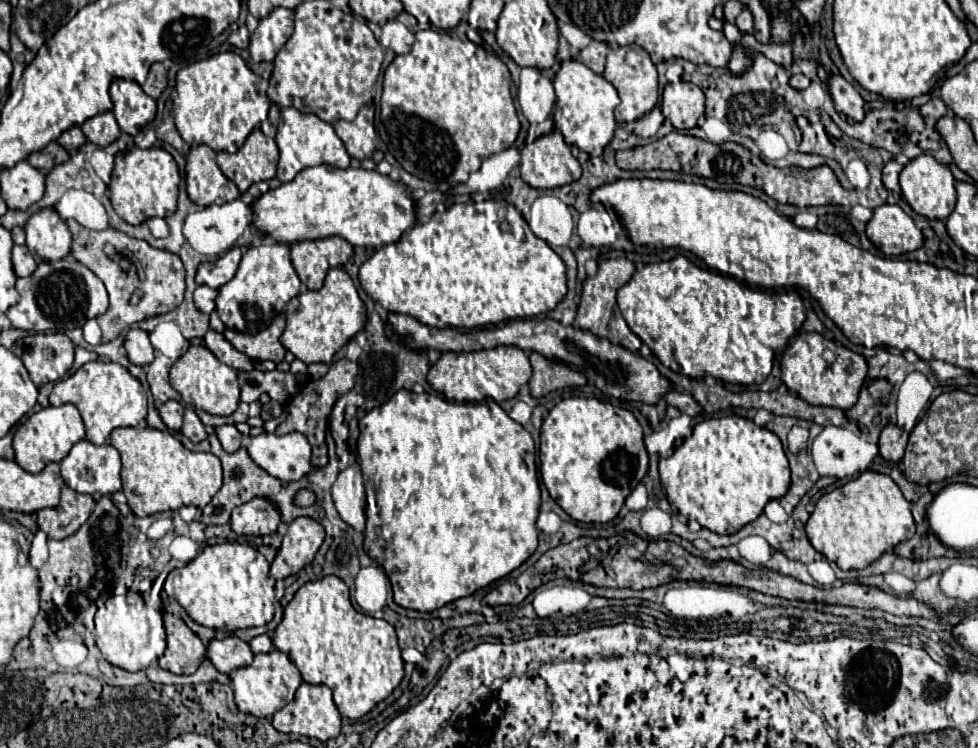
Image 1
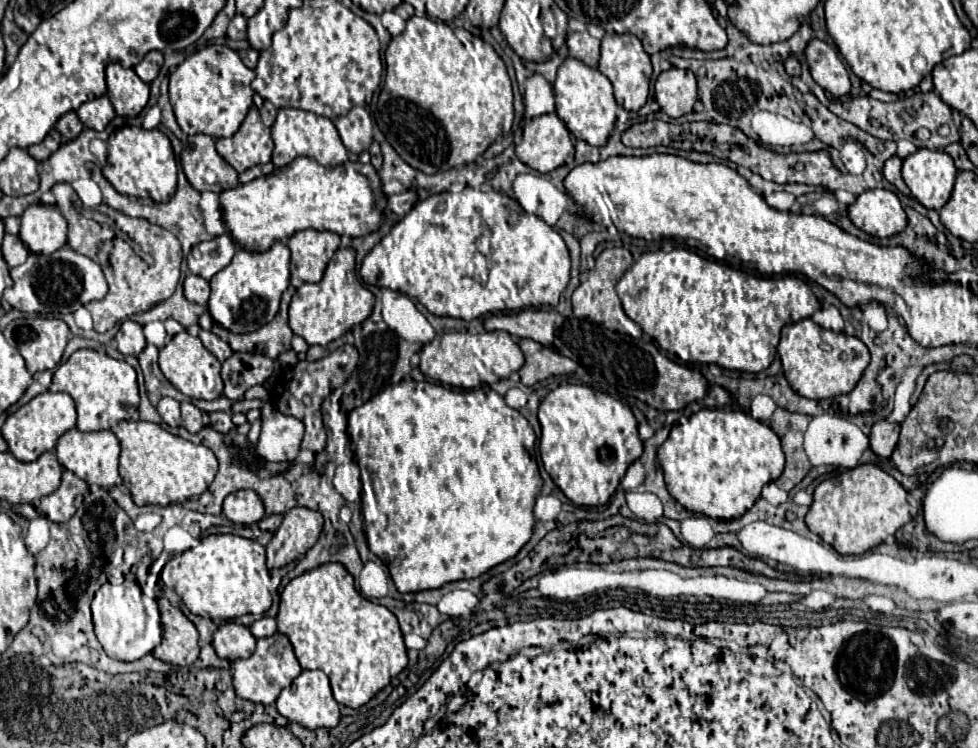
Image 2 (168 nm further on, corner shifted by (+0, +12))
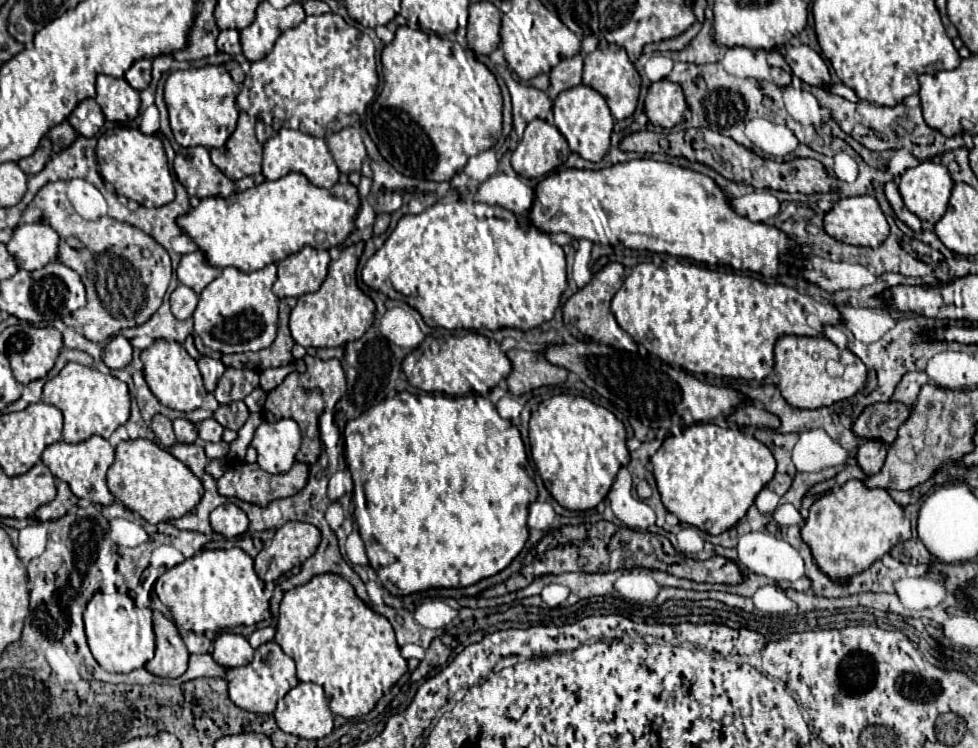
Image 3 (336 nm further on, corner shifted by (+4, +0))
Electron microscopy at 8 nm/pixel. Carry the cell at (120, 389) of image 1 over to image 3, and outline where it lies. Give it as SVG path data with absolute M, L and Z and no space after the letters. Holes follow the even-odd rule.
M69 362L55 378L45 382L41 400L57 406L63 412L63 440L69 444L79 444L95 434L109 438L119 426L123 426L129 420L131 398L127 384L111 374L101 374L97 368L75 362Z

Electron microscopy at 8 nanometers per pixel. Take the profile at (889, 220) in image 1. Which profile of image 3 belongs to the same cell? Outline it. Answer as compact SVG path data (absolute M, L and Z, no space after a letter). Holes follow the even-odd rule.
M873 196L839 200L825 214L825 232L839 242L877 248L889 236L889 224Z

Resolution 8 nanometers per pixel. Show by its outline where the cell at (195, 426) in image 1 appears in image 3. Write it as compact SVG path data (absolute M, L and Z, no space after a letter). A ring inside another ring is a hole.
M177 418L173 420L173 430L175 430L175 436L177 436L177 442L195 442L197 440L197 428L193 422L185 420L185 418Z

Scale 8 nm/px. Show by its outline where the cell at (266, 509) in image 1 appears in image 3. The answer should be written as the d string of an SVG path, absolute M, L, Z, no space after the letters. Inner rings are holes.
M223 504L211 512L211 526L217 534L235 538L247 532L249 518L237 504Z

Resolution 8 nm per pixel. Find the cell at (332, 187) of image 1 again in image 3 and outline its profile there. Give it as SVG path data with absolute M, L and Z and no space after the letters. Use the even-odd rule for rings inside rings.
M293 172L275 182L265 180L245 192L235 192L229 198L205 198L197 208L191 208L191 214L179 218L179 226L205 252L211 266L235 266L243 272L255 272L303 246L325 250L341 246L355 232L357 212L359 204L353 208L345 196L335 196L331 190L319 188L303 174ZM317 234L323 234L323 238L319 240Z

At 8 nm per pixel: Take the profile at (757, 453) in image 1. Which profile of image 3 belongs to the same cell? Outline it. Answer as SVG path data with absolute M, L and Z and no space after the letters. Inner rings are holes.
M693 424L679 434L667 436L663 446L651 458L653 474L657 480L657 490L661 494L663 506L679 518L681 524L697 526L709 534L721 534L731 530L753 506L755 496L771 482L775 476L775 458L767 446L763 446L751 434L741 430L721 428L717 424Z

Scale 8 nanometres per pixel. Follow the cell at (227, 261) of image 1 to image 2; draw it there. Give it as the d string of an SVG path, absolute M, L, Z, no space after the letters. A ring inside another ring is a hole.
M227 234L199 242L191 248L191 252L187 256L189 270L191 270L191 274L197 274L205 280L211 280L213 274L217 274L219 270L223 270L231 262L235 250L237 248Z

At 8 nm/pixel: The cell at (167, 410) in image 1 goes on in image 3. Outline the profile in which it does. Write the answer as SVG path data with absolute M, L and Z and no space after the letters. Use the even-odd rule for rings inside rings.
M157 414L151 422L151 430L155 432L155 436L161 440L163 446L171 446L175 444L175 432L173 432L173 424L167 416L163 414Z

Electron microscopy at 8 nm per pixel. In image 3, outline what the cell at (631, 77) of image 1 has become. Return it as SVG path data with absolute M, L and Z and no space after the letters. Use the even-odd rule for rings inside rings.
M607 46L607 48L597 48L595 52L585 56L585 66L583 66L583 84L591 86L597 90L609 104L611 114L617 120L629 118L639 102L639 92L641 92L641 76L635 70L633 62L629 60L627 52L619 46Z

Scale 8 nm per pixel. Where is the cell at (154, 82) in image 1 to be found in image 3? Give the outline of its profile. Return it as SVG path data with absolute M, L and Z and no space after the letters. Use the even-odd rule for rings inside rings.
M143 58L139 62L135 62L131 66L131 70L127 70L125 80L135 88L135 90L145 90L151 82L151 60Z

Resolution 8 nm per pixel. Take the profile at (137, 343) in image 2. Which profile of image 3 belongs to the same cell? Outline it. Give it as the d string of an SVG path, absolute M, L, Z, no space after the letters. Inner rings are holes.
M115 336L111 342L105 346L105 356L103 362L109 368L125 368L133 360L133 346L125 336Z

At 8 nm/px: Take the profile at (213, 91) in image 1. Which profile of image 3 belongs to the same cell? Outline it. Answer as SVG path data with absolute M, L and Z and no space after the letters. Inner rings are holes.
M201 66L191 70L175 70L165 82L165 102L169 110L169 122L177 144L181 146L203 146L221 148L235 132L239 120L237 108L239 86L223 66Z

